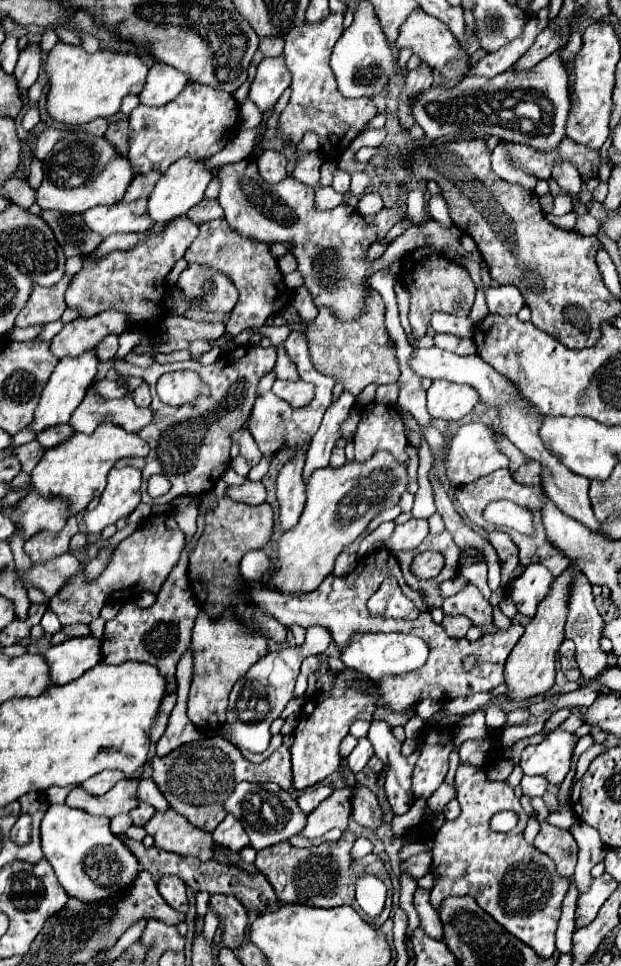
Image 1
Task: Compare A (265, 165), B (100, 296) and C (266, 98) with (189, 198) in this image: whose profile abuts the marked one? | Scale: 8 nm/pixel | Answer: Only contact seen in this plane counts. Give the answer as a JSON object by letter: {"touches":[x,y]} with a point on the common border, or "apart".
{"A":"apart","B":{"touches":[175,218]},"C":"apart"}

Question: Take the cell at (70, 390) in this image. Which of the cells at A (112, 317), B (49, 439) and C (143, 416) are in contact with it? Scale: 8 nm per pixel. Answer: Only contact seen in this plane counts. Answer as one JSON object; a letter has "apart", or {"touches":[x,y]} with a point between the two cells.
{"A":{"touches":[76,357]},"B":{"touches":[52,427]},"C":{"touches":[79,404]}}

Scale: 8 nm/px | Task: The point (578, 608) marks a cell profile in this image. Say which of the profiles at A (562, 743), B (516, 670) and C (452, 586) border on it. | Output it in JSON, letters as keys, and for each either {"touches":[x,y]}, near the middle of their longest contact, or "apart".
{"A":"apart","B":{"touches":[567,603]},"C":"apart"}

